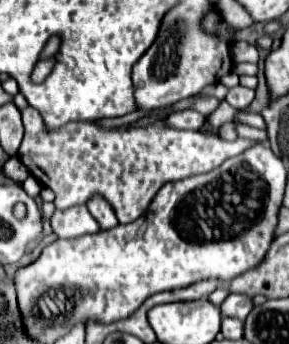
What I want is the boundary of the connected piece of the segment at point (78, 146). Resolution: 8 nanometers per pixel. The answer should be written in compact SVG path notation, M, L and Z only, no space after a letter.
M27 107L23 113L25 137L17 157L31 171L31 175L55 191L57 209L87 203L95 193L101 193L113 207L119 223L131 223L139 219L149 207L149 199L157 195L167 181L179 181L191 175L207 173L219 167L227 157L243 153L255 141L237 137L235 141L223 141L211 133L179 131L157 121L145 129L105 129L93 121L67 123L59 129L45 127L41 113Z

